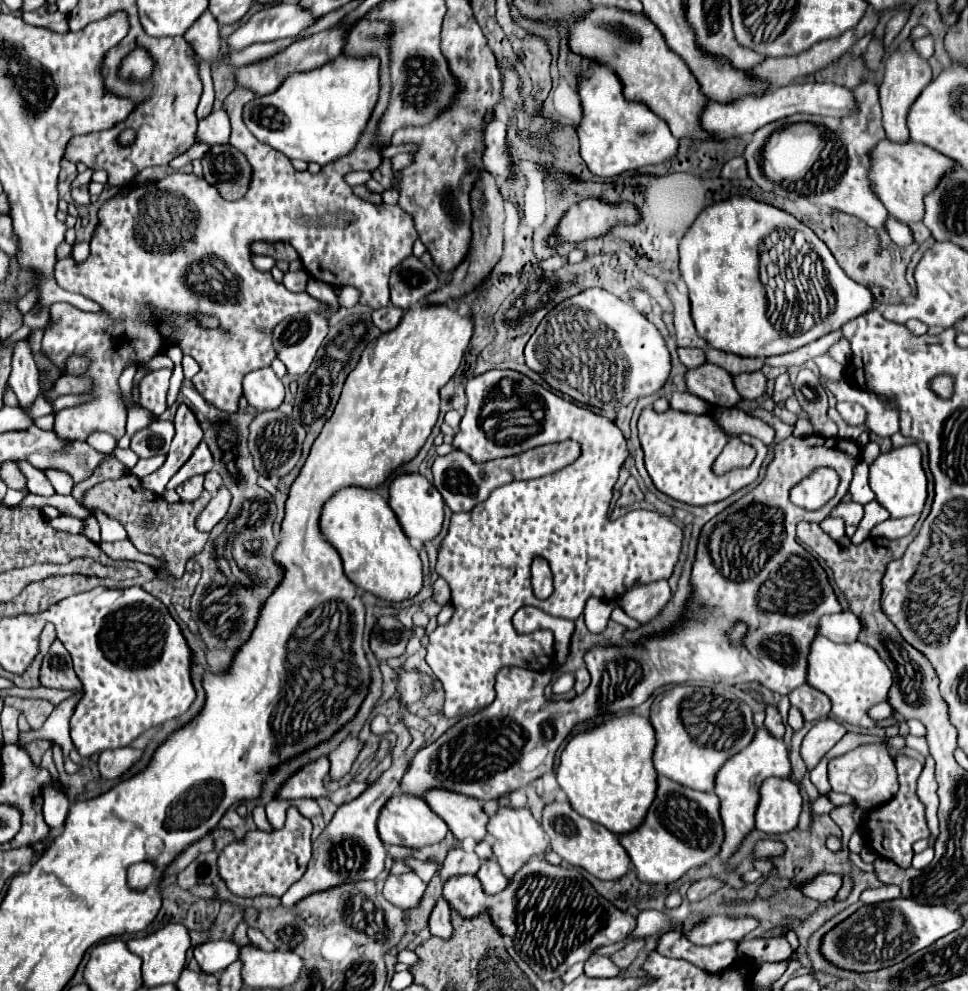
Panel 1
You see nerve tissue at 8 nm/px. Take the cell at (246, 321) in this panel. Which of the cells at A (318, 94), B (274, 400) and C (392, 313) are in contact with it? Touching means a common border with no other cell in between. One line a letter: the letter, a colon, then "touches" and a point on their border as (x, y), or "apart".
A: touches (256, 137)
B: touches (247, 373)
C: touches (381, 307)

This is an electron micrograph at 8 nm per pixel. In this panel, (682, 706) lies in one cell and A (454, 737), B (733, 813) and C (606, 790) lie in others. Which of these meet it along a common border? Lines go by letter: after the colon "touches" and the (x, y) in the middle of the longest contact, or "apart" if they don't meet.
A: touches (676, 684)
B: touches (728, 759)
C: touches (654, 746)

